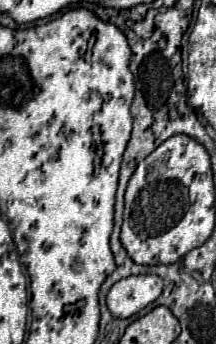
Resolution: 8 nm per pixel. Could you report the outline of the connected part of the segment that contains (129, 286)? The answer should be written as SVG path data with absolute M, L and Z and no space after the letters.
M153 274L127 276L115 282L107 292L107 308L117 318L129 318L149 302L153 302L163 290L163 280Z

